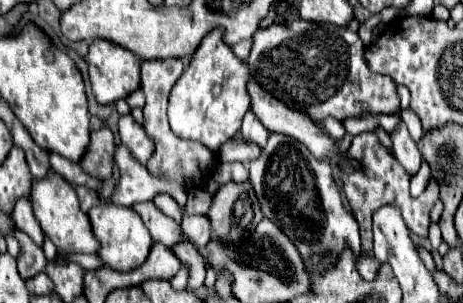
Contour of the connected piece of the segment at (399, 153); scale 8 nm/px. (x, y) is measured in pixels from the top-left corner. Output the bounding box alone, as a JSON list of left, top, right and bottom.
[392,121,422,175]

